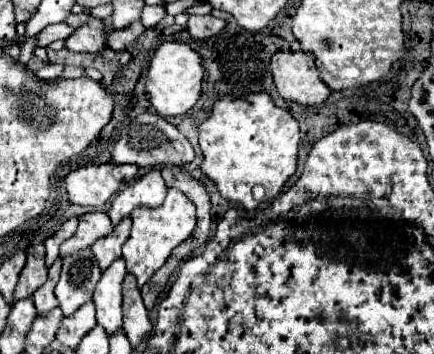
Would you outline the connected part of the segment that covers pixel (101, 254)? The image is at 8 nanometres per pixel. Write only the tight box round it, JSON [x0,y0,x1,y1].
[92,217,132,269]

